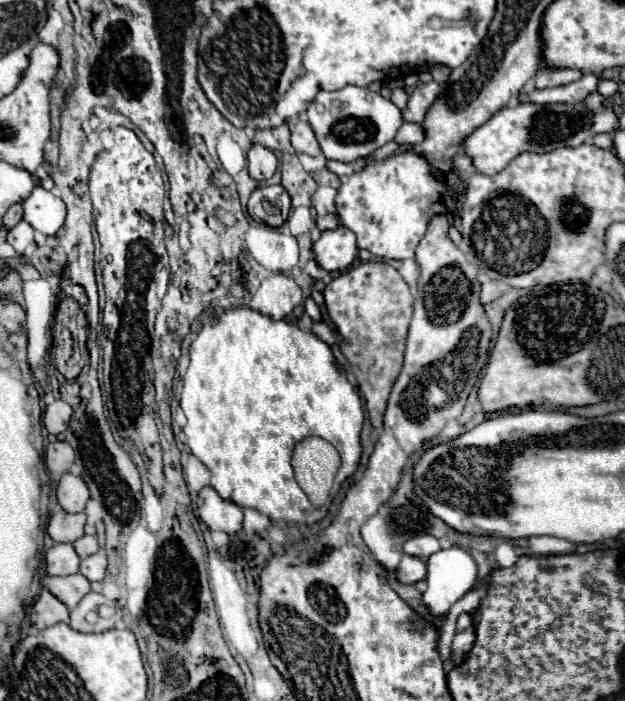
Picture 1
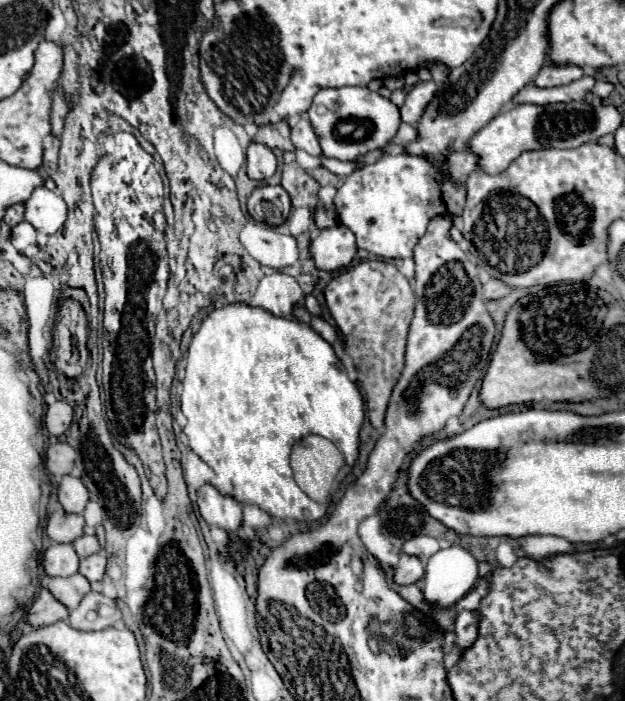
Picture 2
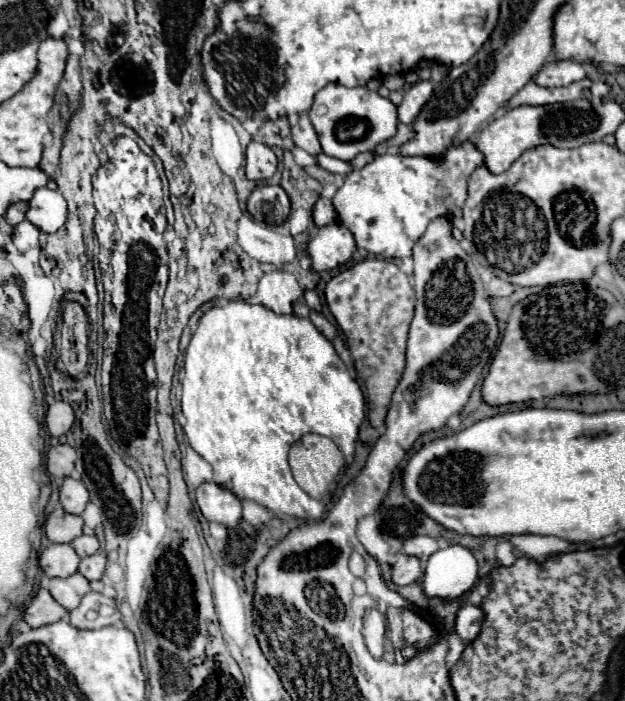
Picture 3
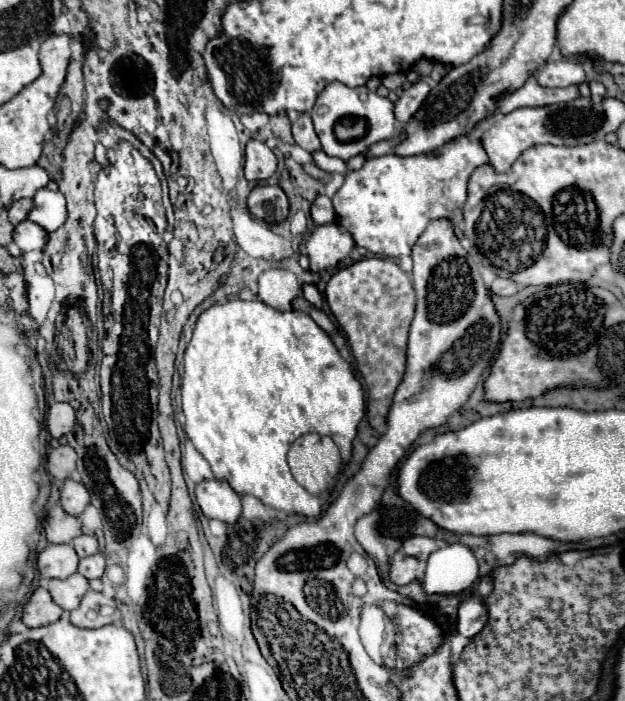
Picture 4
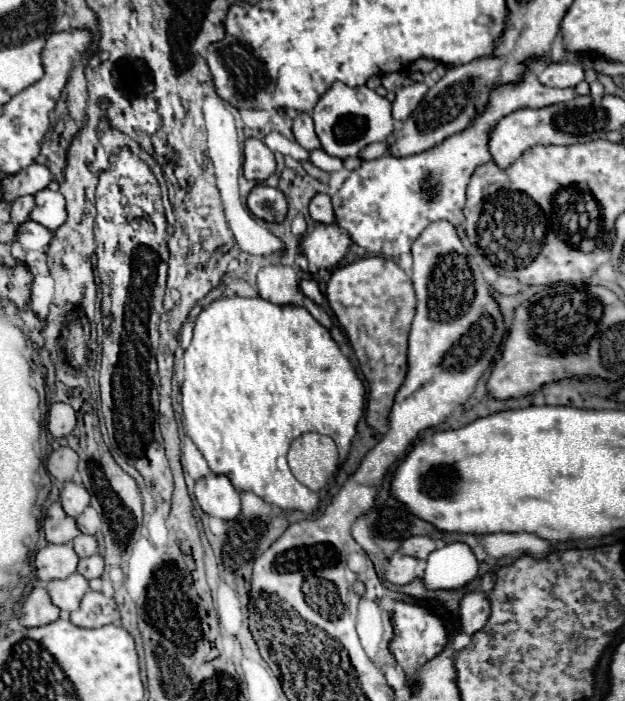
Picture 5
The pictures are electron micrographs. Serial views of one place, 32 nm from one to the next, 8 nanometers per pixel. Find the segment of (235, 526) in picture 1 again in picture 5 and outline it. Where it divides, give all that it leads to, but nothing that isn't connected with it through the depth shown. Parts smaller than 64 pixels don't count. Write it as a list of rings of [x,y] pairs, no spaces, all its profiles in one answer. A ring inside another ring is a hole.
[[[208,474],[196,480],[194,496],[210,516],[234,520],[240,514],[240,494],[222,474]]]

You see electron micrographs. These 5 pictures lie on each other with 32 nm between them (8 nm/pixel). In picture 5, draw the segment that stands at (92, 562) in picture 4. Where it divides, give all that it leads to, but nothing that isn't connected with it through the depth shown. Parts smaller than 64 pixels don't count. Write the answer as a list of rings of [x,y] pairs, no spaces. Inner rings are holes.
[[[88,556],[88,558],[82,558],[78,562],[78,574],[82,574],[86,580],[92,580],[92,578],[100,578],[104,572],[104,560],[102,556]]]

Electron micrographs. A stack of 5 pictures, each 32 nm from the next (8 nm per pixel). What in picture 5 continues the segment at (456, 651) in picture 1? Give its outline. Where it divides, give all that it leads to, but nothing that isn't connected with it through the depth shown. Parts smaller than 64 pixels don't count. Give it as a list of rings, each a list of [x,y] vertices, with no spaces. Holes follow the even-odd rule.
[[[466,592],[460,602],[462,630],[466,634],[474,634],[474,632],[482,630],[488,616],[490,616],[488,596],[484,592]]]

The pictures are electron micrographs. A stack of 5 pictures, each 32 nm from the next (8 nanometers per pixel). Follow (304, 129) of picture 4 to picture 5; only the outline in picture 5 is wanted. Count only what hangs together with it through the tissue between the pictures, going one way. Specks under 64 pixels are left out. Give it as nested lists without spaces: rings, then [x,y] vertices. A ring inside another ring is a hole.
[[[300,112],[296,118],[294,118],[294,126],[292,126],[292,132],[294,132],[294,138],[300,146],[304,146],[306,150],[314,150],[314,148],[320,148],[320,140],[314,132],[314,122],[312,122],[312,116],[308,112]]]

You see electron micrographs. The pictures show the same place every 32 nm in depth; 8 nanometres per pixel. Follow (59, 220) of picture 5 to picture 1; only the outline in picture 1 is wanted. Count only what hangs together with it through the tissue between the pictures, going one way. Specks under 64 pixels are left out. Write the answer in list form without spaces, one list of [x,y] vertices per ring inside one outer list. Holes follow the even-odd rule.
[[[36,186],[32,190],[32,194],[22,202],[22,208],[24,220],[34,230],[48,236],[56,234],[66,218],[66,204],[62,202],[62,198],[42,186]]]

